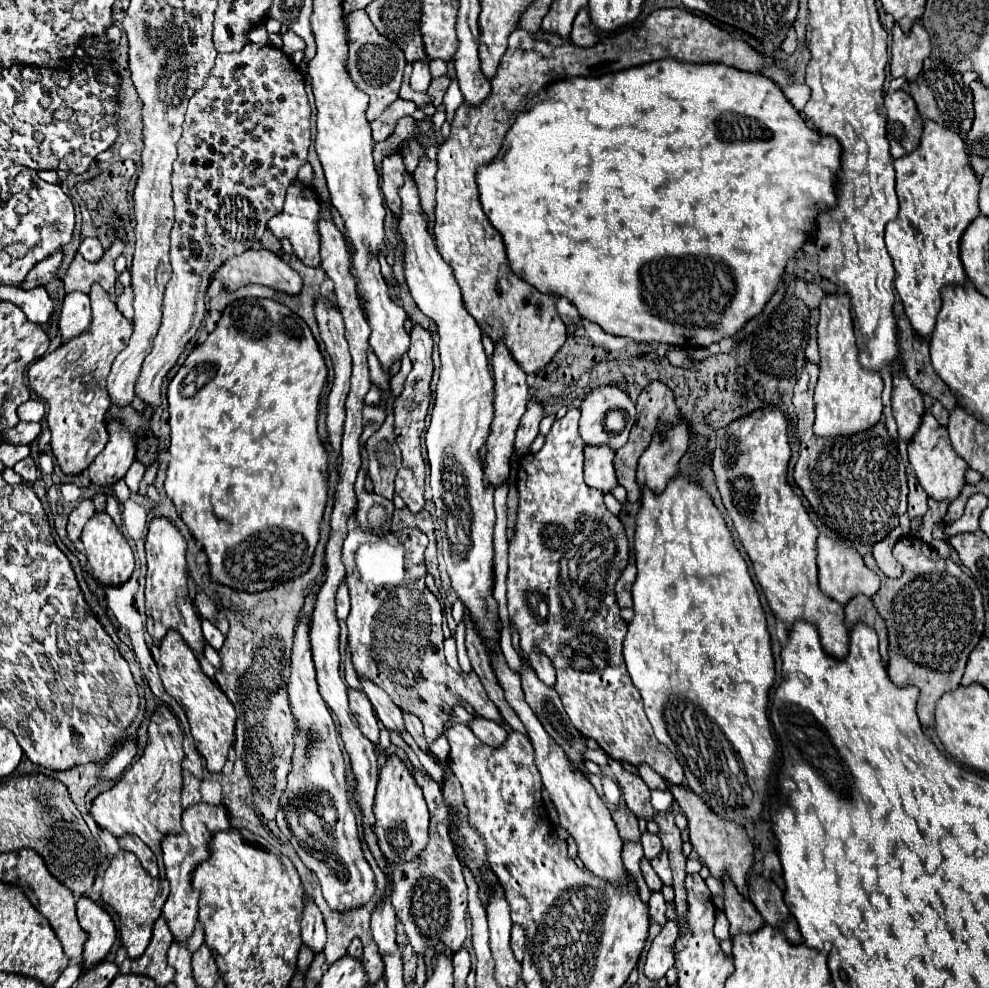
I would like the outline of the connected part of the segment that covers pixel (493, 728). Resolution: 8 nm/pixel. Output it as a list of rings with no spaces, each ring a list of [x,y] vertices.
[[[477,716],[477,718],[473,718],[471,722],[469,722],[469,728],[473,730],[473,734],[481,740],[481,742],[485,742],[485,744],[489,744],[489,746],[501,746],[503,742],[505,742],[505,738],[507,738],[507,732],[497,724],[497,722],[493,722],[493,720],[487,720],[487,718],[483,718],[483,716]]]

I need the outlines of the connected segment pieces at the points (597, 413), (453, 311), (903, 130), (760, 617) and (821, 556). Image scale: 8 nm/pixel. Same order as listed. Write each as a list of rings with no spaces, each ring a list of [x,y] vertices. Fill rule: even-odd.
[[[597,386],[591,390],[581,402],[579,412],[579,434],[585,444],[607,444],[613,450],[619,450],[627,442],[629,430],[635,424],[635,404],[617,386]],[[609,410],[625,412],[625,428],[617,434],[605,430],[605,414]]]
[[[407,172],[403,174],[403,186],[399,188],[401,198],[401,212],[393,216],[393,232],[403,242],[403,268],[405,268],[405,282],[409,292],[417,304],[417,308],[429,316],[437,324],[439,334],[439,382],[435,390],[435,404],[431,412],[431,424],[425,432],[425,446],[431,464],[431,490],[433,502],[437,508],[437,522],[443,542],[443,558],[447,564],[447,572],[451,576],[451,586],[457,592],[459,600],[471,610],[471,618],[475,618],[475,626],[479,626],[479,634],[487,648],[497,644],[497,602],[493,598],[493,524],[495,524],[495,510],[493,510],[493,488],[483,484],[483,464],[479,460],[479,448],[485,444],[489,428],[491,428],[491,402],[493,402],[493,378],[487,368],[487,356],[481,342],[481,330],[477,322],[467,314],[459,284],[453,276],[451,266],[441,258],[435,248],[435,240],[429,234],[429,218],[421,210],[419,194],[413,176]]]
[[[905,90],[885,94],[887,108],[887,140],[891,156],[901,158],[919,146],[923,120],[913,98]]]
[[[673,476],[661,494],[643,488],[635,526],[637,580],[631,588],[635,616],[627,624],[623,656],[631,680],[641,692],[653,732],[677,756],[687,776],[693,774],[691,770],[701,770],[699,764],[703,760],[709,760],[713,736],[725,736],[743,764],[749,788],[755,796],[765,798],[767,782],[777,760],[777,744],[767,720],[775,660],[765,614],[747,564],[735,548],[725,518],[713,504],[709,492],[689,476]]]
[[[819,534],[817,538],[817,568],[819,568],[821,592],[839,604],[849,602],[855,594],[873,596],[879,590],[879,576],[865,566],[861,554],[855,548],[845,546],[843,542],[835,542],[825,534]]]

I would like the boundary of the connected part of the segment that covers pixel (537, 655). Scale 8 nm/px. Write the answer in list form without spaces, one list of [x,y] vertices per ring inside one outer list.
[[[531,652],[531,654],[527,656],[527,660],[529,660],[529,664],[535,668],[537,676],[539,676],[547,686],[553,686],[553,684],[555,684],[555,668],[553,668],[553,662],[551,662],[547,656],[543,656],[541,652]]]

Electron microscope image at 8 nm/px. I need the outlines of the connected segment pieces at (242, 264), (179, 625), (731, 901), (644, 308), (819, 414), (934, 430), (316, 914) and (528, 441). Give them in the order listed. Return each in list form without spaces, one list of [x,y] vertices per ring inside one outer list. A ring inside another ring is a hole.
[[[247,250],[241,256],[229,258],[215,274],[227,290],[237,290],[247,284],[263,284],[277,292],[299,294],[301,276],[269,250]]]
[[[167,518],[151,520],[149,534],[145,540],[147,552],[147,586],[145,586],[145,612],[147,612],[147,630],[161,642],[167,630],[177,630],[193,654],[203,658],[205,638],[201,634],[201,618],[187,594],[187,542],[179,530]]]
[[[723,874],[723,898],[725,898],[725,916],[731,922],[731,936],[739,934],[739,932],[755,932],[757,928],[761,928],[765,922],[761,918],[761,914],[757,912],[757,908],[743,898],[735,884],[731,882],[731,878],[727,878],[727,874]]]
[[[657,60],[657,62],[637,66],[637,68],[627,68],[627,70],[613,72],[613,74],[601,74],[601,76],[595,76],[595,78],[593,76],[565,78],[565,80],[553,82],[547,88],[539,90],[531,98],[531,106],[527,104],[527,108],[515,118],[515,124],[509,128],[499,154],[489,164],[477,168],[475,182],[479,186],[479,200],[481,200],[483,212],[487,214],[493,228],[503,236],[509,268],[517,276],[521,276],[521,280],[525,280],[527,284],[531,284],[533,288],[537,288],[543,294],[555,294],[555,296],[567,298],[577,308],[581,318],[599,324],[607,334],[627,336],[635,342],[659,342],[659,344],[669,344],[669,346],[679,346],[679,348],[689,348],[689,346],[695,348],[695,346],[709,346],[709,344],[719,342],[721,338],[727,338],[727,336],[735,336],[753,316],[757,316],[765,308],[765,304],[769,302],[769,298],[773,296],[773,292],[777,290],[777,286],[783,278],[787,260],[793,258],[795,252],[801,250],[805,242],[809,242],[809,238],[815,230],[815,218],[817,218],[819,210],[835,208],[835,174],[839,172],[839,158],[841,158],[839,142],[835,138],[823,138],[821,134],[815,134],[815,130],[811,130],[805,124],[801,114],[789,104],[785,94],[769,78],[765,78],[761,74],[741,72],[741,70],[735,70],[735,68],[729,68],[729,66],[723,66],[723,64],[703,66],[703,64],[685,64],[685,62],[681,64],[681,62],[675,62],[675,60]]]
[[[827,294],[819,306],[821,320],[817,326],[819,349],[819,377],[815,386],[815,434],[817,436],[847,436],[875,426],[881,418],[881,392],[883,380],[873,370],[867,370],[859,362],[859,350],[853,334],[849,294]]]
[[[925,410],[917,432],[909,440],[907,452],[909,452],[909,464],[911,464],[911,468],[913,468],[919,484],[925,488],[925,492],[931,498],[935,498],[937,502],[941,502],[941,500],[955,500],[961,494],[961,490],[965,486],[967,462],[959,454],[955,454],[955,450],[951,448],[951,442],[949,442],[947,428],[941,426],[933,418],[933,414],[929,410]]]
[[[305,898],[305,912],[301,920],[301,938],[303,944],[313,950],[313,954],[321,954],[325,948],[325,924],[319,908],[311,898]]]
[[[529,400],[527,404],[527,412],[521,418],[519,430],[517,430],[517,440],[515,440],[515,452],[517,456],[525,456],[529,454],[529,446],[533,444],[533,440],[539,434],[539,422],[543,418],[543,408],[537,400]]]

